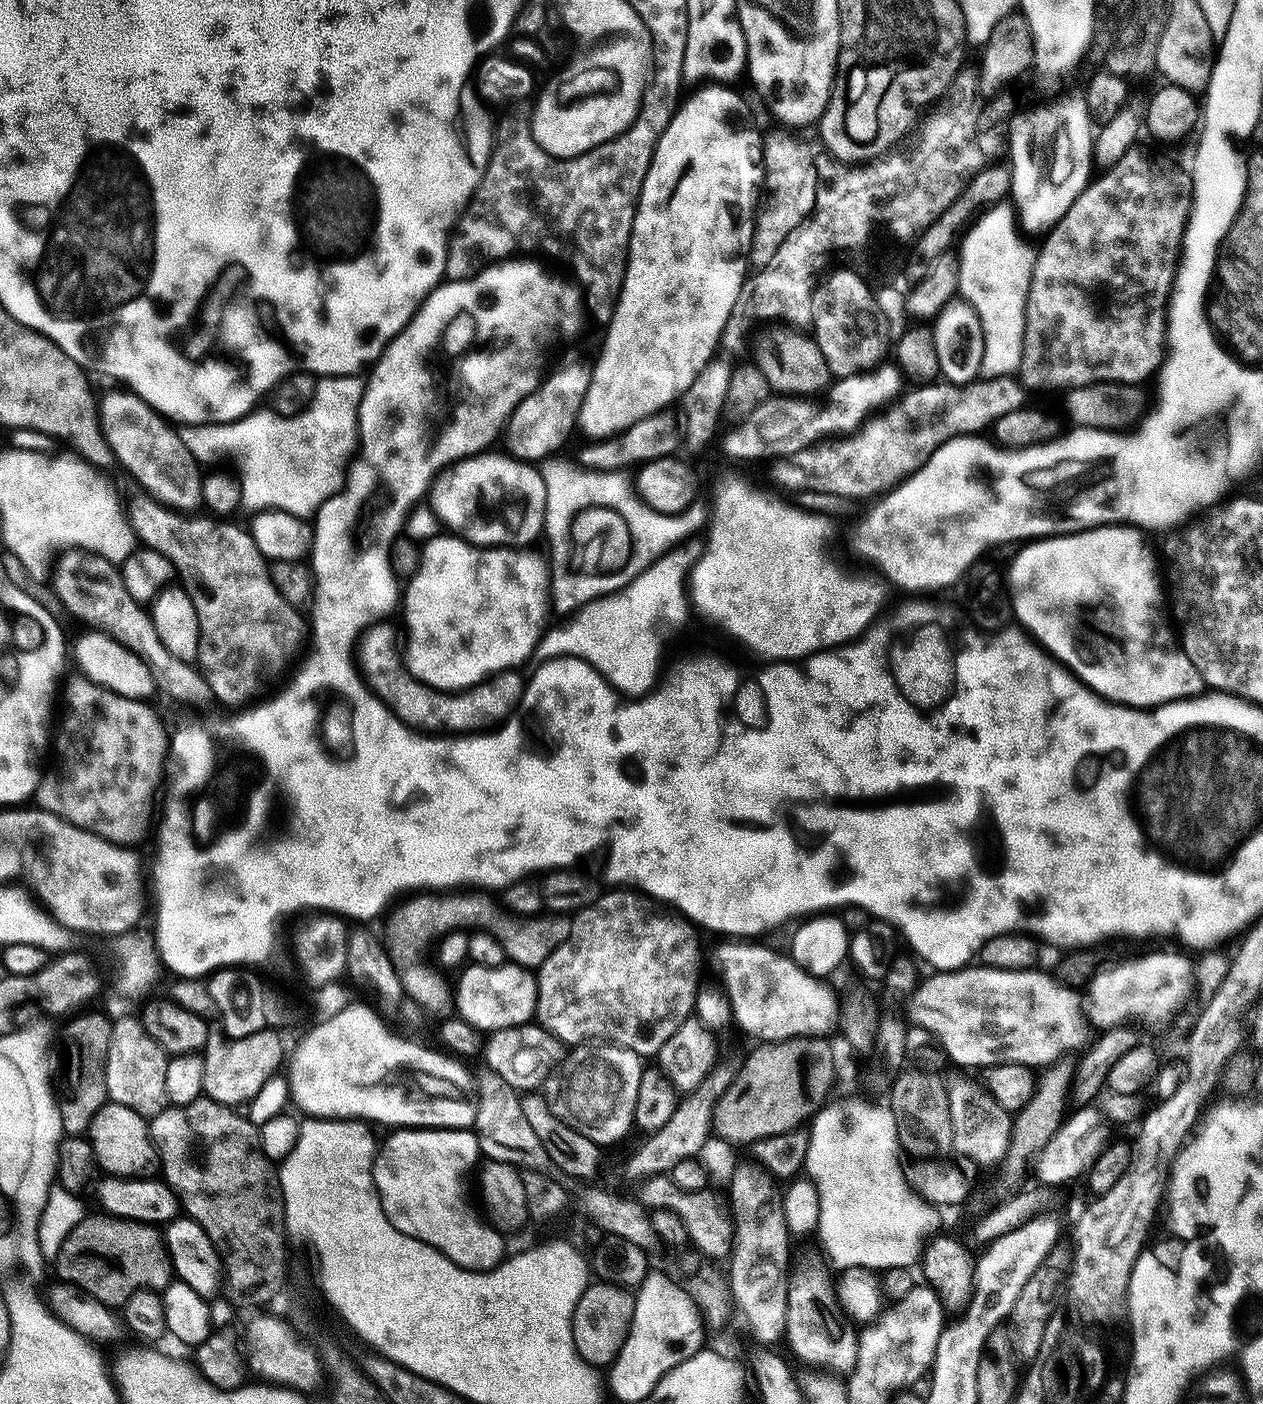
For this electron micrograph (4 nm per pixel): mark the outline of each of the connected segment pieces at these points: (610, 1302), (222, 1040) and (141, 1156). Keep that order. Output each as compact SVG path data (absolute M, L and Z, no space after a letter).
M603 1282L589 1283L582 1298L578 1298L578 1306L574 1306L572 1315L572 1333L576 1353L597 1370L611 1365L624 1340L628 1337L635 1305L633 1293L625 1288Z
M267 1027L244 1038L231 1039L225 1036L223 1031L209 1031L208 1041L202 1050L204 1057L203 1095L214 1102L229 1106L244 1106L253 1100L258 1090L262 1090L264 1083L285 1063L284 1040L276 1032L278 1031Z
M104 1104L98 1114L90 1122L86 1139L92 1144L92 1158L95 1167L101 1173L110 1176L139 1176L147 1177L158 1168L156 1147L148 1129L148 1120L139 1116L130 1106Z

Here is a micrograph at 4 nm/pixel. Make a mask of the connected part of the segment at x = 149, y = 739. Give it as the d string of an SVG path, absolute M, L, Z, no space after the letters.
M79 674L73 675L72 681L65 683L62 688L62 708L64 704L64 721L59 721L58 731L54 736L54 752L56 748L56 761L52 764L52 769L43 773L40 789L35 794L35 801L39 807L46 812L53 812L56 816L61 816L66 822L70 822L79 828L90 830L94 834L98 834L104 840L108 840L111 844L118 844L121 846L130 846L134 844L136 834L143 828L144 818L148 814L148 810L153 809L154 800L152 804L152 794L156 790L156 786L164 772L164 763L168 752L168 736L165 732L164 726L160 722L160 716L151 708L151 703L143 700L135 700L134 698L126 698L122 694L114 694L114 690L98 686L94 682L90 682L85 676Z

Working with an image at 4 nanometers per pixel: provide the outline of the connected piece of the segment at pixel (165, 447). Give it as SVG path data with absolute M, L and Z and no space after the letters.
M108 392L99 397L100 429L116 455L116 464L124 467L139 487L160 503L191 513L201 507L201 465L191 456L179 431L159 412L155 412L141 396L133 392Z

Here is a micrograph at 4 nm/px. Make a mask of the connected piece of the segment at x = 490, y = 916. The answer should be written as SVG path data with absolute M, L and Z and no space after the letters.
M416 894L406 904L395 909L396 917L392 928L404 940L420 944L423 940L435 941L437 938L457 930L481 928L498 939L511 963L529 970L539 969L546 960L572 933L571 919L564 914L541 915L520 921L507 911L499 908L486 894Z

